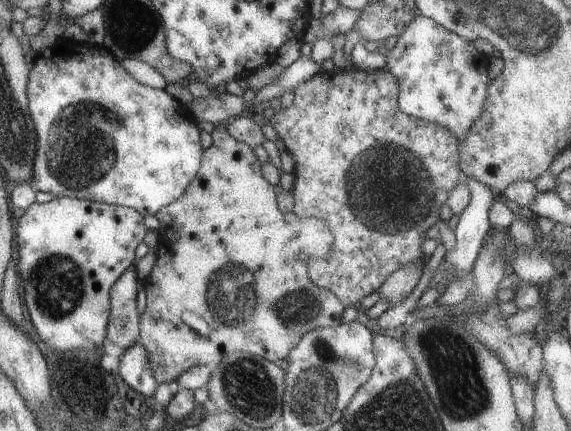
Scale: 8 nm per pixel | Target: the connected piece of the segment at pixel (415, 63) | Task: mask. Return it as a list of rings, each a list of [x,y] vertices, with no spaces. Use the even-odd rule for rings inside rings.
[[[419,16],[410,23],[407,29],[397,38],[394,49],[387,53],[386,70],[398,77],[398,106],[402,113],[423,121],[442,125],[450,133],[456,135],[459,141],[468,133],[470,125],[484,111],[484,101],[488,90],[488,69],[490,57],[479,53],[475,43],[447,31],[442,25],[425,16]]]

